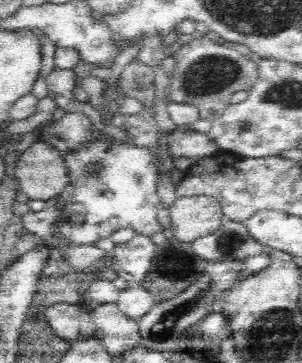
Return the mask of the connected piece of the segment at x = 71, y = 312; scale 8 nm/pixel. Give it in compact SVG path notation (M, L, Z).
M55 302L45 310L45 319L55 335L69 345L79 336L79 305L70 302Z

